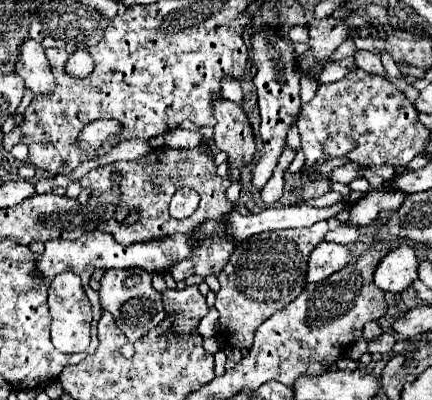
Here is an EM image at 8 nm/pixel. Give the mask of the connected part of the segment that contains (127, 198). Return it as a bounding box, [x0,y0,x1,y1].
[80,149,232,245]

